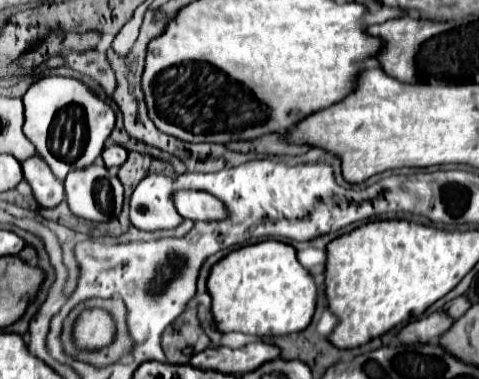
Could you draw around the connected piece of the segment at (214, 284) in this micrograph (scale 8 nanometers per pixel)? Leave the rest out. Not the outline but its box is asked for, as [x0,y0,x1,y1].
[207,241,317,337]

